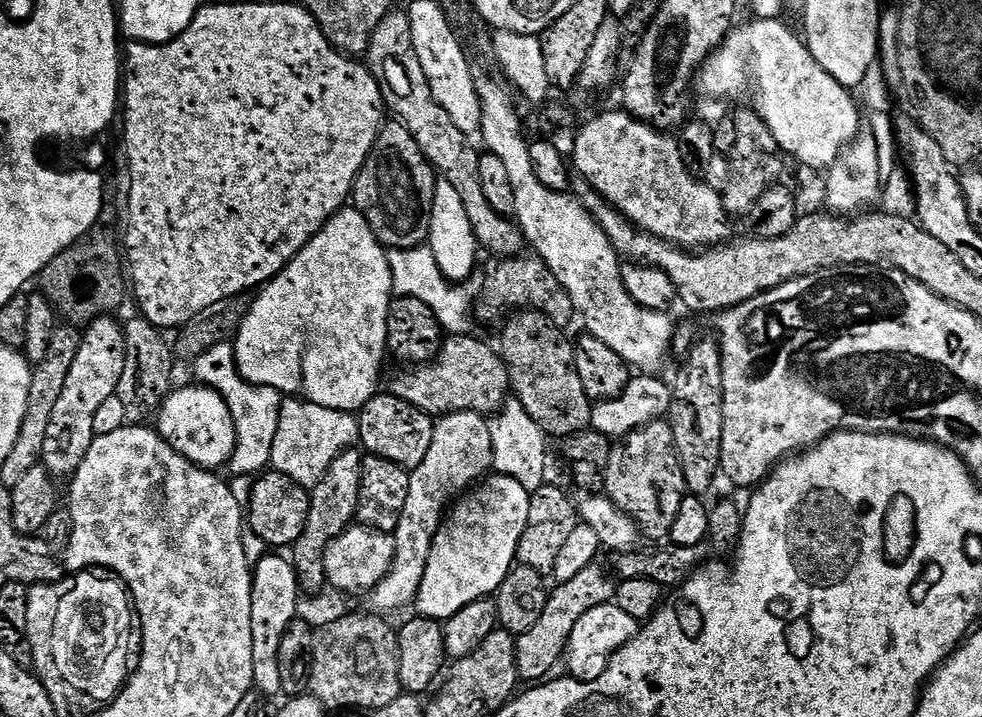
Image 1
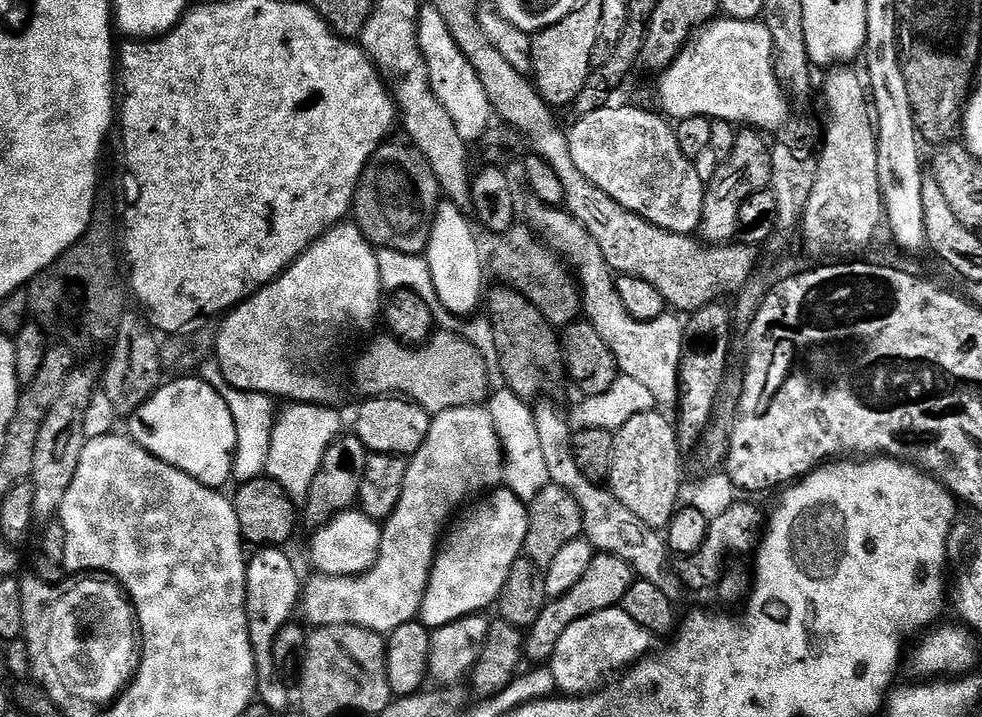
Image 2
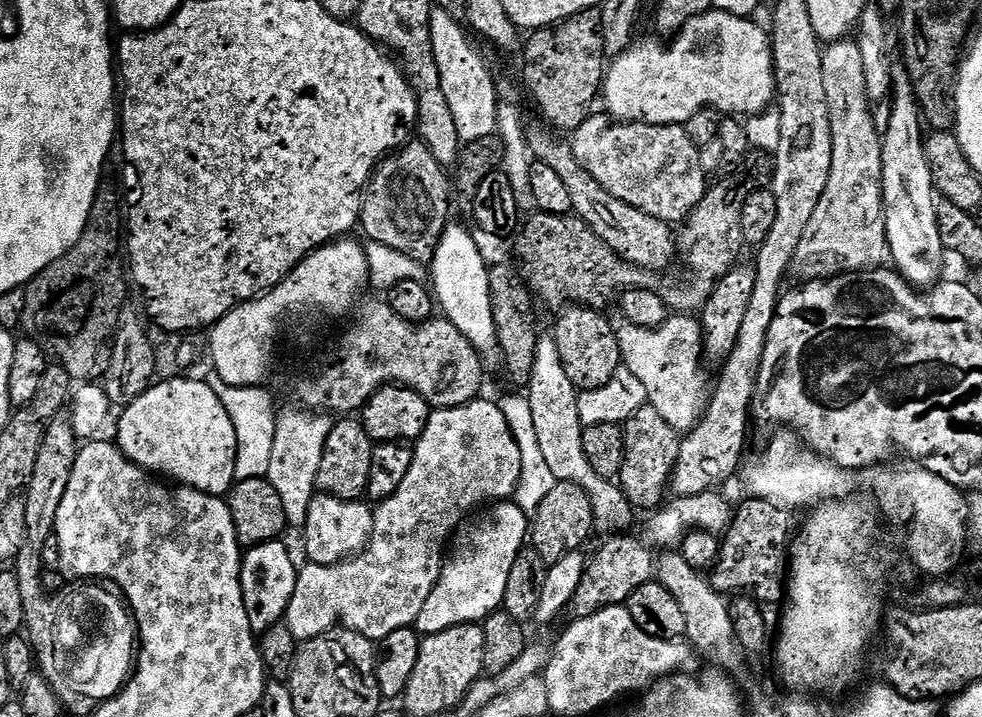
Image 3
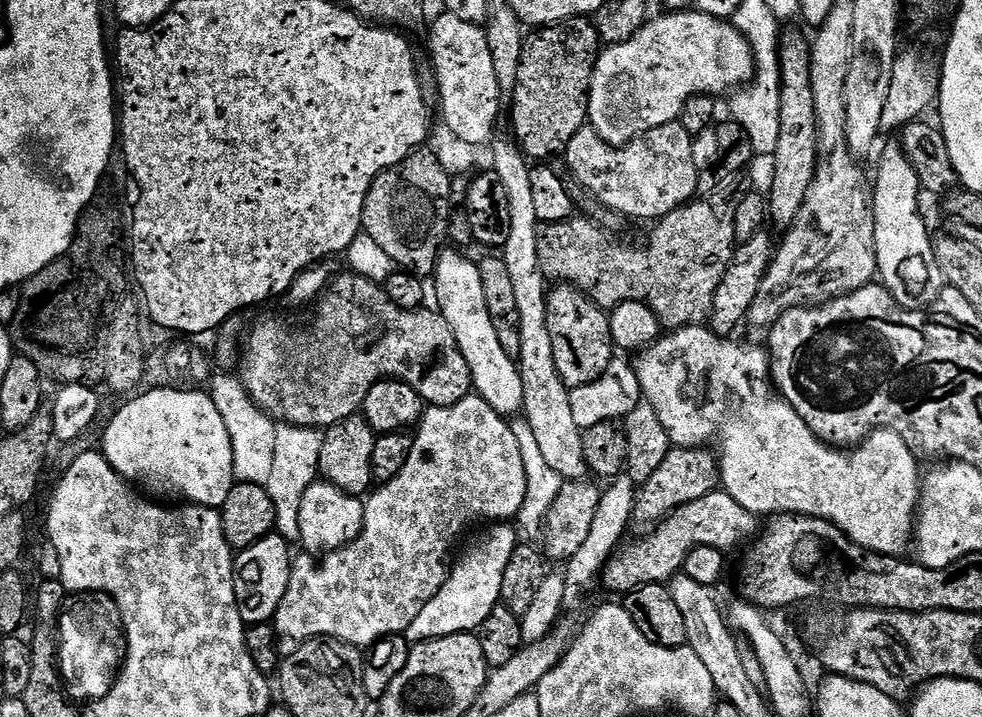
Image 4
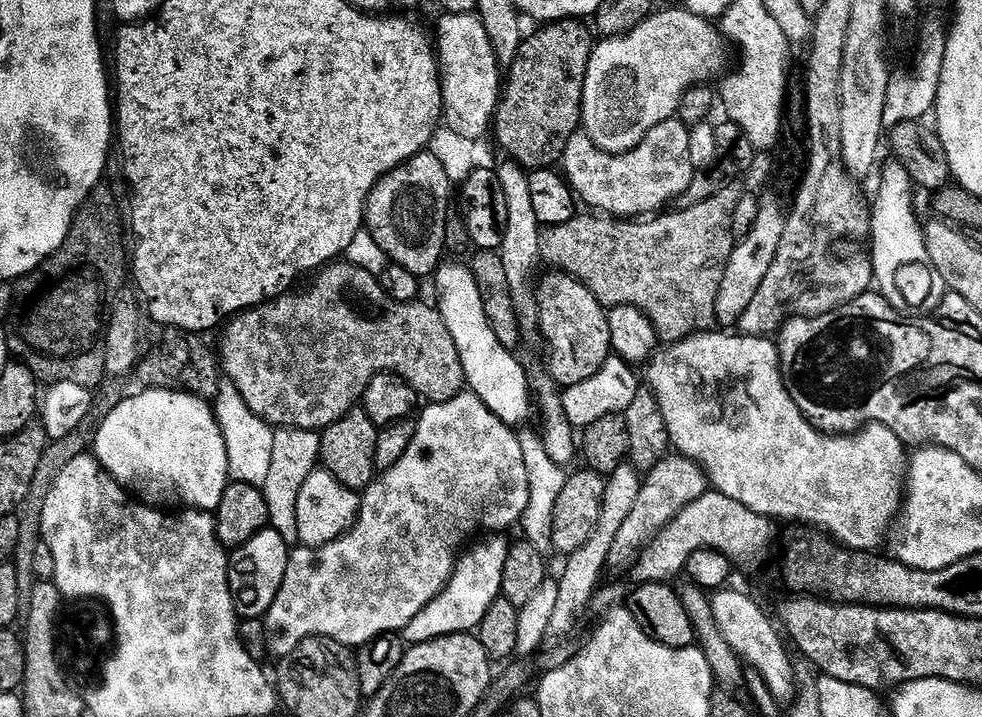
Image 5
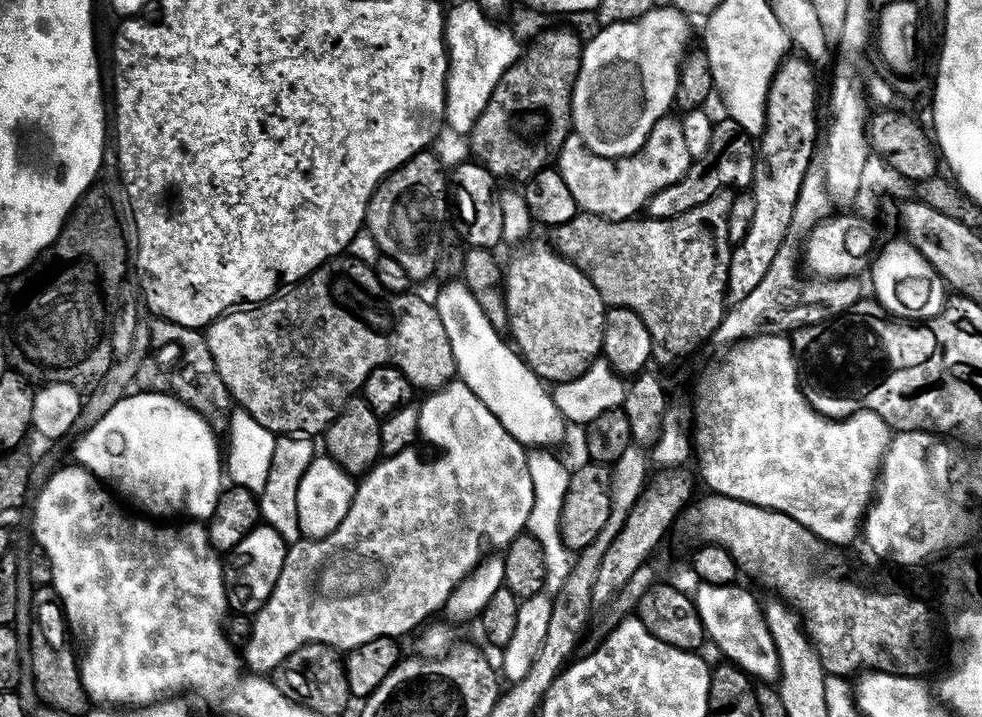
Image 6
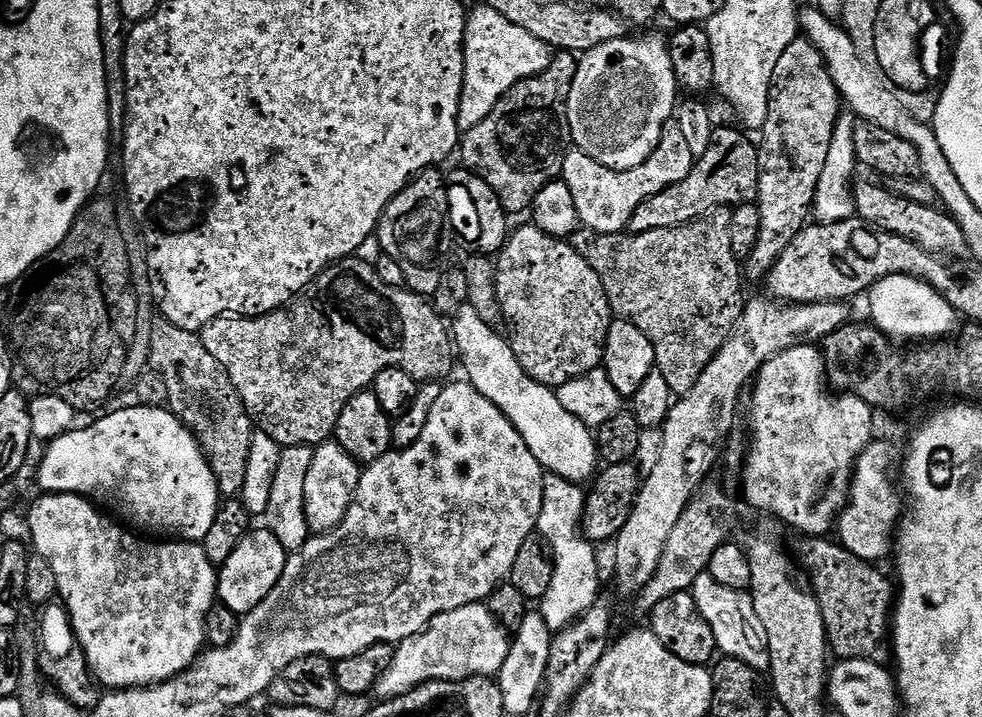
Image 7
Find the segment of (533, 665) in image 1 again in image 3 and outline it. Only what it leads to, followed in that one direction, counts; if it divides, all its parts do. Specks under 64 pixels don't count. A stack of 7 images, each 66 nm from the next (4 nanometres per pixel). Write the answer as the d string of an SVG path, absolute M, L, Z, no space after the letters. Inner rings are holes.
M618 534L607 540L585 565L582 580L566 609L571 619L590 617L602 609L625 605L630 594L639 586L651 583L655 575L656 558L646 543L632 537L632 534Z

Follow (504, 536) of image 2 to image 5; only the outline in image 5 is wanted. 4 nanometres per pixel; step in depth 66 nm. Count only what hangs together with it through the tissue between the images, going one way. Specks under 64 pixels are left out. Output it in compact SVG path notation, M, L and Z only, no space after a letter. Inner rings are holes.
M503 539L489 540L492 541L477 550L476 557L467 564L459 565L451 583L424 607L418 618L411 620L404 628L402 639L405 645L425 644L431 640L441 640L444 636L453 636L459 632L471 633L479 629L488 607L501 595L502 570L509 550L509 545L500 541Z

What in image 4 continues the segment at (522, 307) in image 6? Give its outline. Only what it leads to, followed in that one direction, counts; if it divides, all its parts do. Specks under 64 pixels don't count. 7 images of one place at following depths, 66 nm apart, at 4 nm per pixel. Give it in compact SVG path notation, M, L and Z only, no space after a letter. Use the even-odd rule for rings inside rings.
M560 284L549 291L548 329L550 342L554 342L554 362L558 366L558 374L569 389L586 386L606 374L614 359L608 318L609 313L605 309L598 307L590 297L583 296L571 284Z

